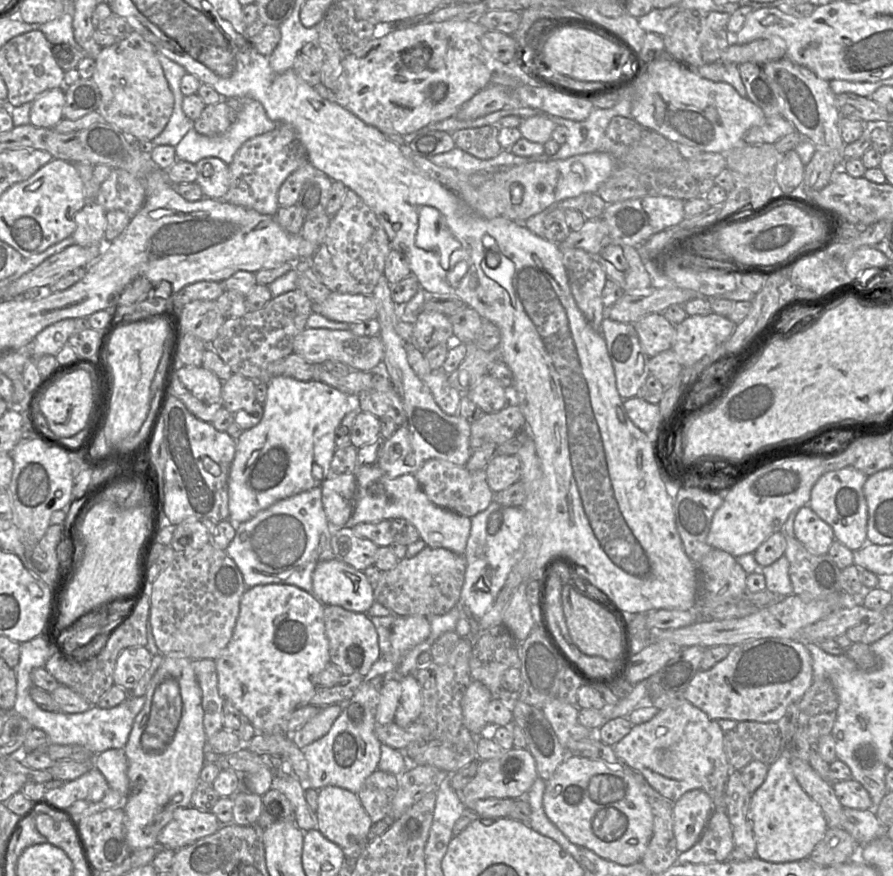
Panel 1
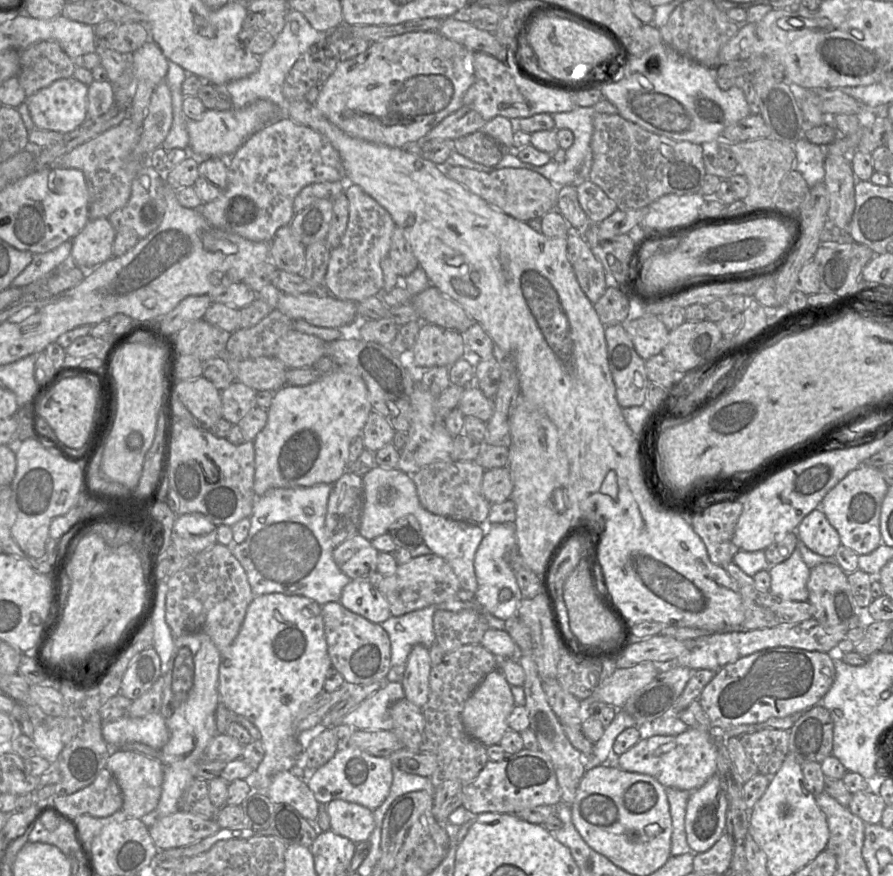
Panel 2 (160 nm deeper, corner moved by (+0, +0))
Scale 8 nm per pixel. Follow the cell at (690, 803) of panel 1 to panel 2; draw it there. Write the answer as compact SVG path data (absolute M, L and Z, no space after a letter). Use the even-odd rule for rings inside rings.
M717 774L691 792L685 812L686 839L691 852L709 850L726 832L727 809L727 796Z

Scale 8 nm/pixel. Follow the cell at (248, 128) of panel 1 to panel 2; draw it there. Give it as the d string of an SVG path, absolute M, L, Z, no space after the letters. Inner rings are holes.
M290 10L285 17L284 28L276 36L274 45L259 57L259 69L251 75L226 84L232 96L233 108L243 108L257 100L264 99L274 103L281 114L280 116L284 116L288 100L283 94L283 85L289 71L298 59L307 55L314 47L324 47L328 33L318 32L310 25L302 13Z

